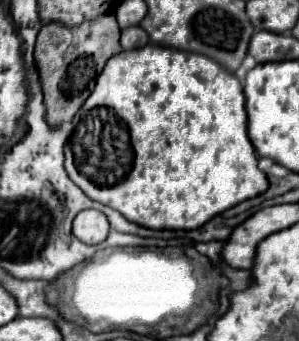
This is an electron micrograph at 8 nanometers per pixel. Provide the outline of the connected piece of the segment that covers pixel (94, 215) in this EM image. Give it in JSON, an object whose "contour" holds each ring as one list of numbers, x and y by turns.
{"contour":[[83,210,73,220,73,234,85,244,103,244,109,230,109,220,99,210]]}

